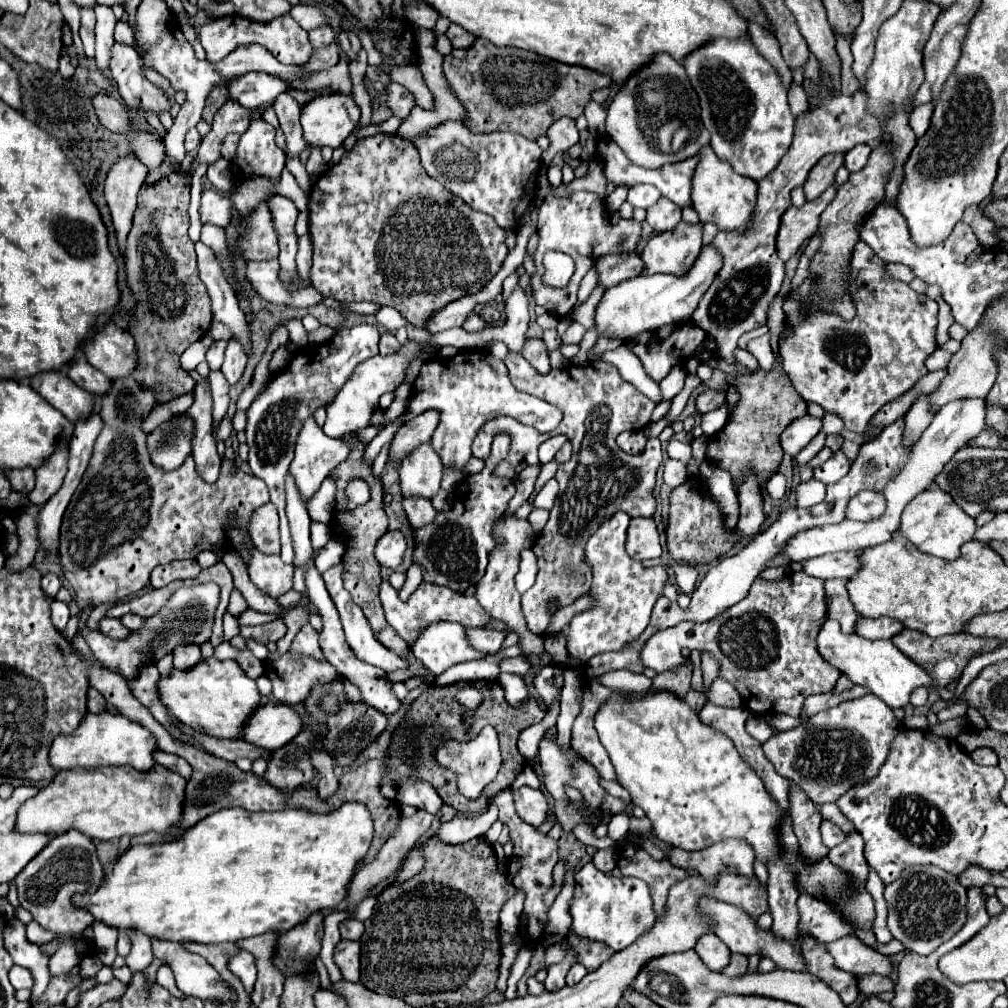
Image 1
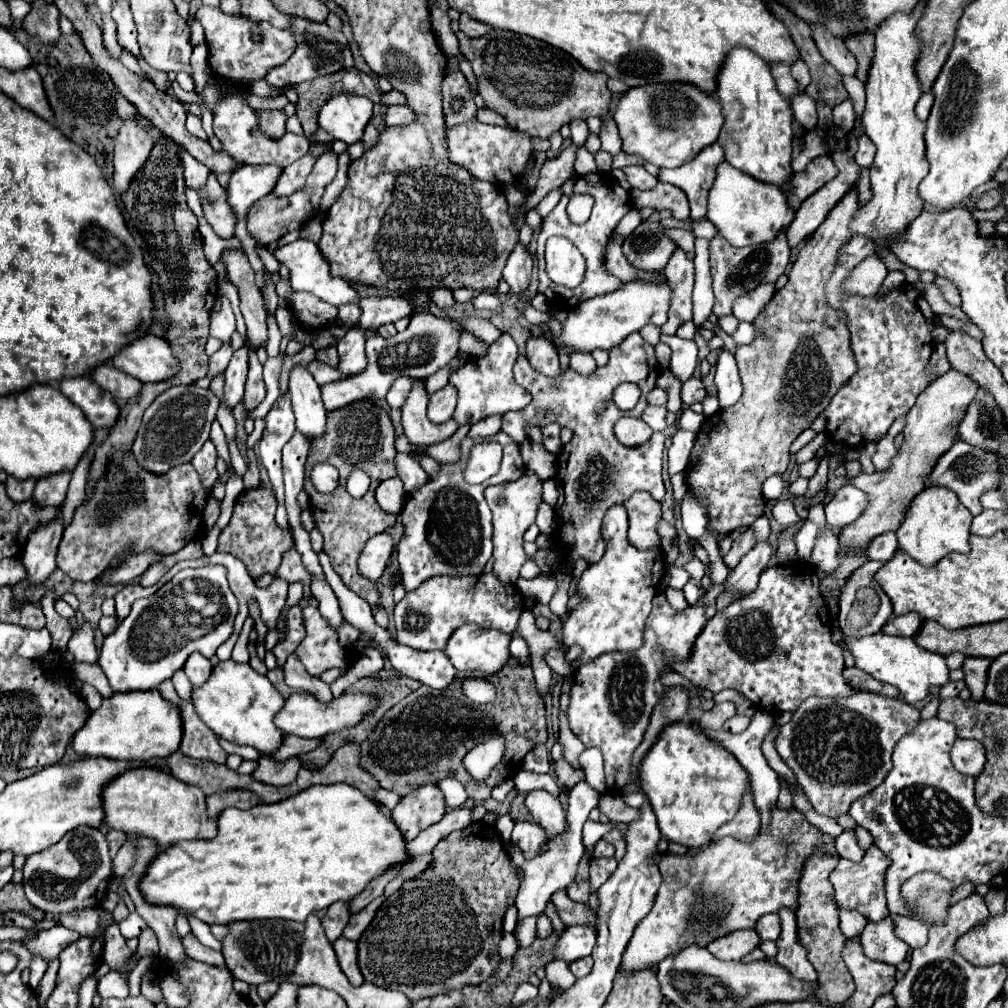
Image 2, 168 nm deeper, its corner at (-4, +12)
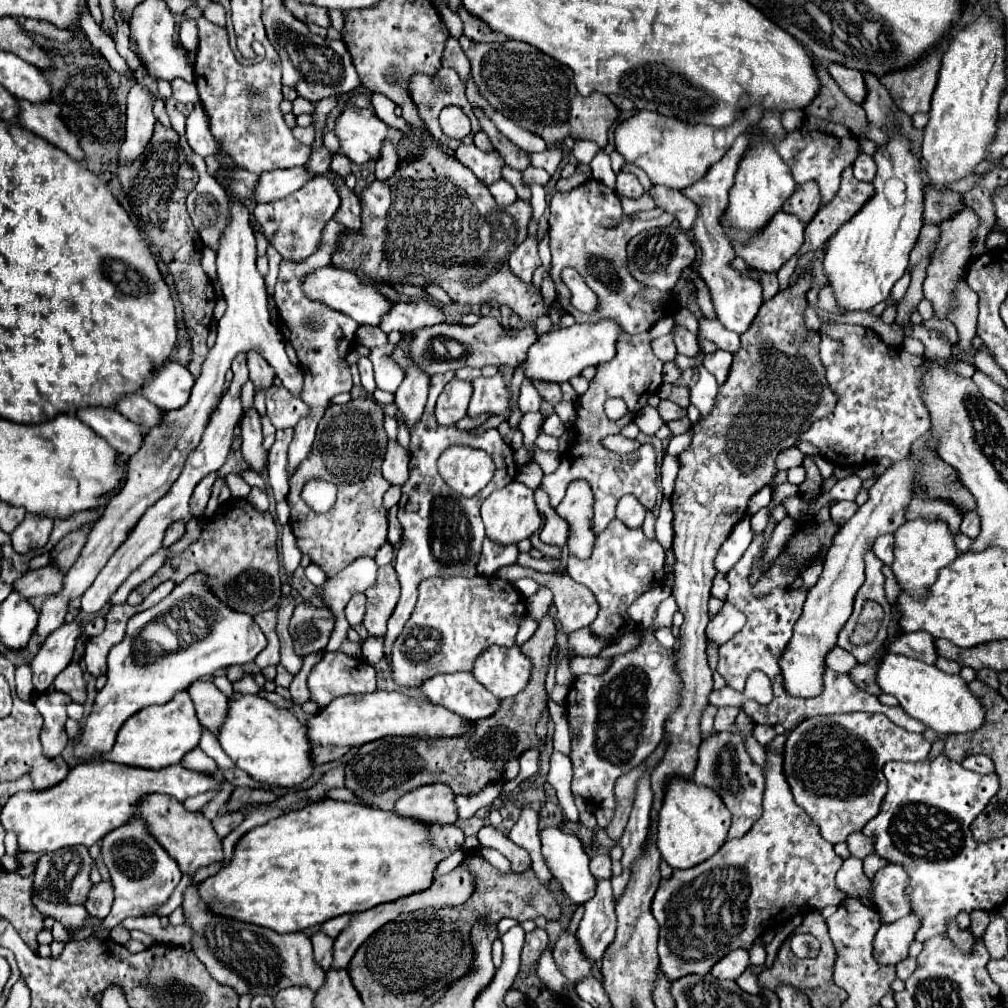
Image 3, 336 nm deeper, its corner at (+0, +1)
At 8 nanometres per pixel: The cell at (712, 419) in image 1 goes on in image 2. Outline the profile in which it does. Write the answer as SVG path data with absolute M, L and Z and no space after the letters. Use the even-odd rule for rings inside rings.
M721 348L715 368L717 368L715 386L719 392L719 404L721 408L729 408L741 396L741 380L739 380L735 356L727 348Z

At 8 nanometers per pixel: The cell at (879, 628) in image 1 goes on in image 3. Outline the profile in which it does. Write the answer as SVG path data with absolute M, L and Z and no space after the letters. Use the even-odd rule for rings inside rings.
M915 631L915 633L897 633L893 641L889 643L889 653L899 653L911 659L919 659L923 663L933 665L937 659L933 637L925 631Z

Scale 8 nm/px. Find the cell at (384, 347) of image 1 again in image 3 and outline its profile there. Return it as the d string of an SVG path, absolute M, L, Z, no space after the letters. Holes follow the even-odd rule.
M361 325L361 327L357 329L355 339L357 339L361 345L369 347L369 349L373 349L373 347L385 347L385 345L389 343L389 341L387 341L387 335L385 335L381 329L369 327L369 325Z

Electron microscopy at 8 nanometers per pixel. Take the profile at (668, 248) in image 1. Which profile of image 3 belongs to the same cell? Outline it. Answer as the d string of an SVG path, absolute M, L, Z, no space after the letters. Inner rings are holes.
M675 325L673 327L673 339L675 339L675 345L677 345L677 353L681 355L687 355L687 357L693 357L697 353L697 337L685 329L683 325Z

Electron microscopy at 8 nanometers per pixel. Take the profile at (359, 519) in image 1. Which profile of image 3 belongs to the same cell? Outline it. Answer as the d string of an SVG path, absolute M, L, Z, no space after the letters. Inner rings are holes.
M369 397L351 399L345 405L327 407L317 427L317 437L309 457L291 477L287 501L291 505L291 527L299 549L317 563L325 575L337 575L345 565L361 555L373 557L387 543L387 509L381 499L391 487L381 475L381 459L385 457L387 433L383 429L383 409ZM313 479L325 479L337 485L337 503L325 515L311 511L301 499L303 485Z

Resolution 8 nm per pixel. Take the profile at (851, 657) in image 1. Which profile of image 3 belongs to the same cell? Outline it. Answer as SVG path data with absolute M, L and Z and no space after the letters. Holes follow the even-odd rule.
M887 653L877 663L875 683L883 693L895 695L899 699L899 705L911 717L929 725L939 735L975 731L983 725L985 709L979 699L971 695L967 683L959 675L947 675L939 671L935 665L925 665L923 661L909 659L905 655Z

